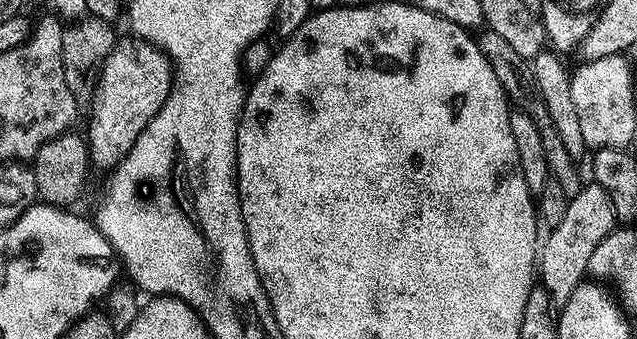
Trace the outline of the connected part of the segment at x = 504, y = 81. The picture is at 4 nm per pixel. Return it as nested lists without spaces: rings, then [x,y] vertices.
[[[488,28],[482,29],[481,32],[482,34],[479,34],[477,38],[477,46],[483,52],[483,56],[487,56],[487,64],[491,64],[491,68],[495,68],[495,76],[499,76],[499,84],[503,88],[505,97],[520,113],[531,118],[535,128],[539,130],[539,136],[543,136],[543,152],[547,156],[552,181],[558,182],[568,196],[577,194],[583,185],[581,174],[577,171],[578,163],[567,152],[567,148],[563,148],[563,140],[559,140],[559,132],[555,132],[555,124],[551,120],[551,116],[547,116],[547,108],[543,104],[543,100],[537,97],[537,87],[533,85],[530,63],[521,58],[519,52],[514,52],[507,44],[507,40],[503,40],[503,36],[499,36],[499,32]]]

